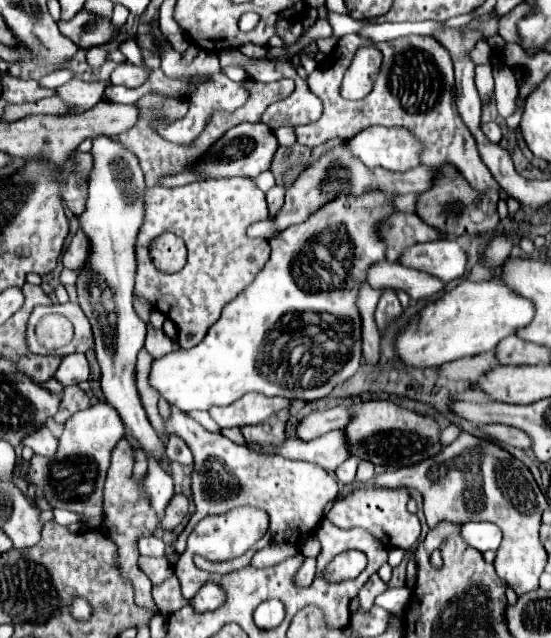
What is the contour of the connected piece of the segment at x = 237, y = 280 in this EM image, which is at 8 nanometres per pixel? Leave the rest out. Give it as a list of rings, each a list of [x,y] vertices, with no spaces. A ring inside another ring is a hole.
[[[224,178],[224,180],[204,180],[194,182],[184,188],[160,188],[152,186],[144,190],[144,224],[140,226],[138,238],[136,238],[136,284],[134,284],[134,298],[142,300],[150,308],[160,310],[166,314],[180,332],[180,346],[182,348],[194,348],[202,342],[208,328],[220,318],[222,308],[236,298],[262,270],[266,260],[270,258],[270,246],[266,240],[252,240],[246,236],[246,230],[250,224],[264,220],[268,216],[268,202],[262,190],[254,186],[252,180],[244,178]],[[164,232],[172,232],[183,239],[188,248],[188,262],[186,266],[176,274],[160,272],[152,258],[150,258],[150,244],[156,236]]]

